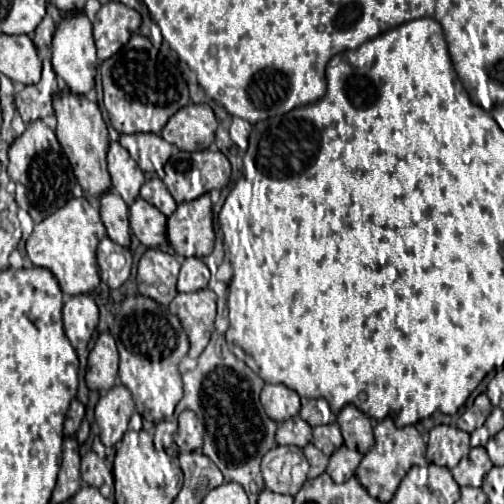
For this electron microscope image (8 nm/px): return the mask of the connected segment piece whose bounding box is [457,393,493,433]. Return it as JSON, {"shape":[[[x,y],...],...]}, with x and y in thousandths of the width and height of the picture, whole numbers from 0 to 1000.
{"shape":[[[964,782],[950,784],[938,804],[925,812],[907,837],[909,849],[935,859],[954,847],[968,823],[974,819],[978,806]]]}

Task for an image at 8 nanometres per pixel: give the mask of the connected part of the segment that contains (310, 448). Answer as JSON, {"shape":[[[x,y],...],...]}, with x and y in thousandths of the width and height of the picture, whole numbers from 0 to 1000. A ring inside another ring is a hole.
{"shape":[[[611,879],[611,883],[603,887],[603,903],[607,903],[611,919],[615,919],[611,946],[615,946],[615,950],[623,950],[623,946],[639,942],[639,938],[643,938],[643,931],[647,931],[647,923],[651,923],[651,911],[643,907],[643,899],[639,899],[635,891],[627,891],[619,879]]]}

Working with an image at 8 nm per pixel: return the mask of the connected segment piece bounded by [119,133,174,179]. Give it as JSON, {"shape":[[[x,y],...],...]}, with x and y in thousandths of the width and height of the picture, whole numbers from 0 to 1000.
{"shape":[[[310,264],[242,266],[236,284],[266,315],[274,315],[274,327],[290,343],[306,343],[317,355],[327,349],[325,323],[337,315],[345,290],[325,280]]]}

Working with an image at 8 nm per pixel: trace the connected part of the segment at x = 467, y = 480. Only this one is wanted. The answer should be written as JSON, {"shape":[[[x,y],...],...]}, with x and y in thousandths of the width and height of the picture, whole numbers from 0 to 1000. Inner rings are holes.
{"shape":[[[944,887],[933,891],[933,899],[897,931],[897,942],[905,950],[905,958],[917,962],[933,962],[933,966],[952,966],[960,942],[976,931],[976,915],[964,899],[960,887]]]}

